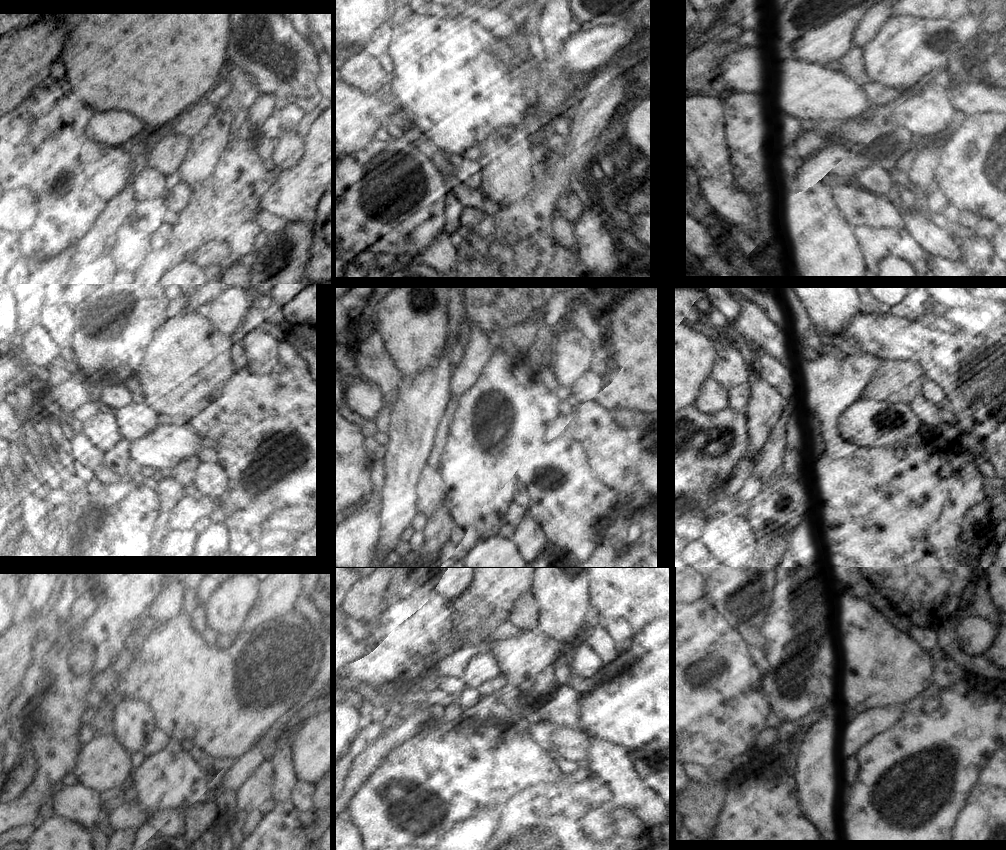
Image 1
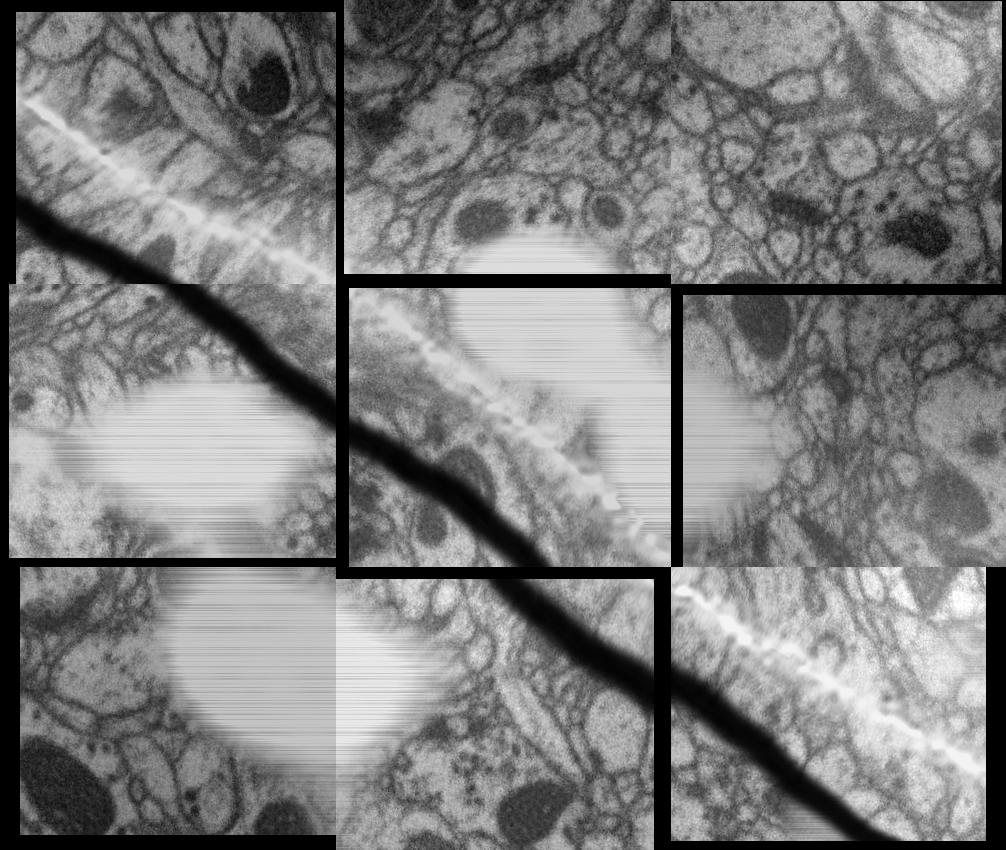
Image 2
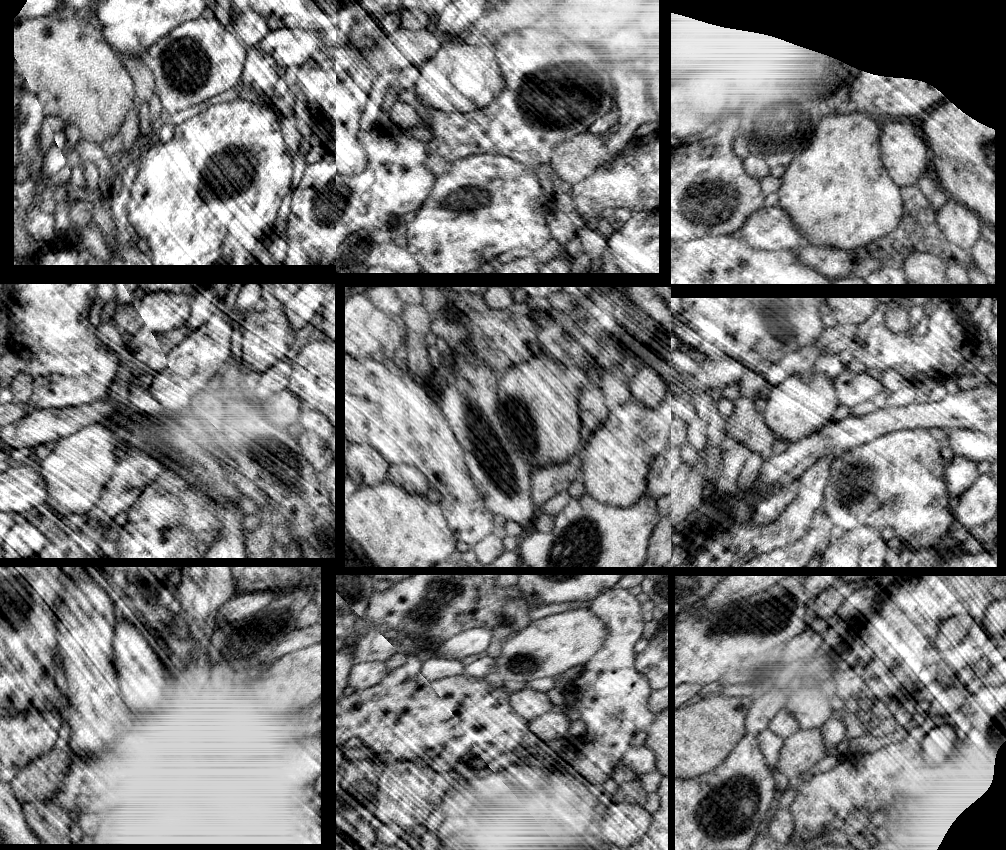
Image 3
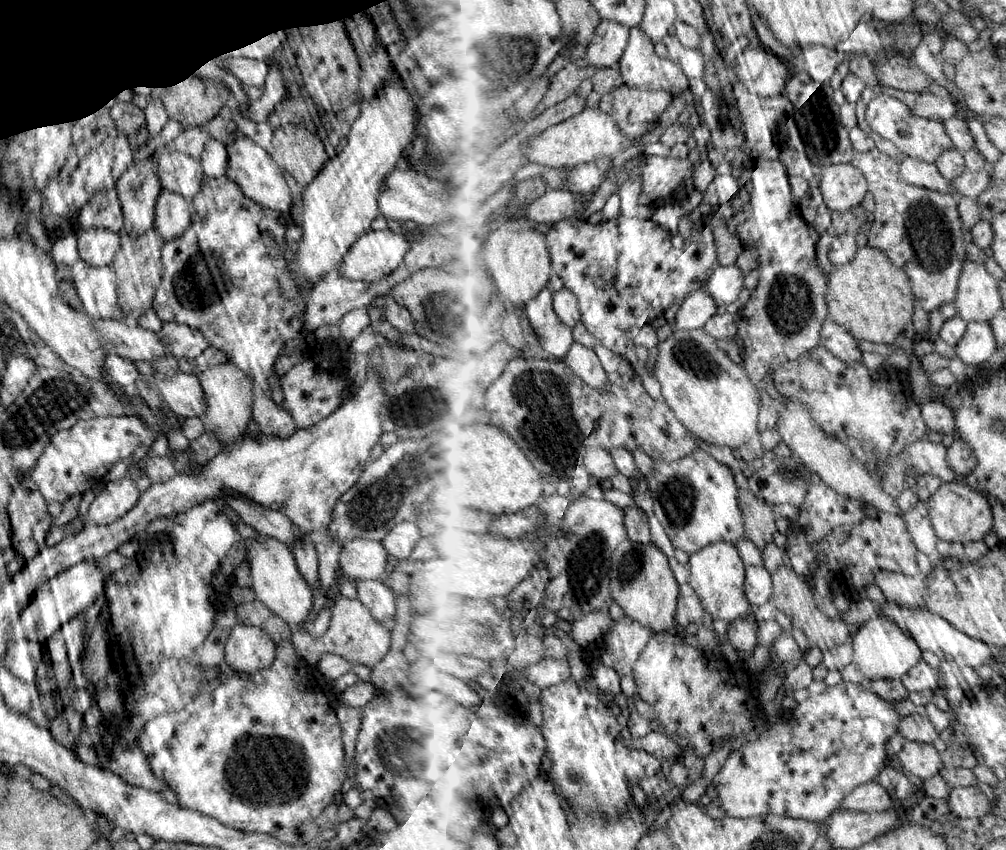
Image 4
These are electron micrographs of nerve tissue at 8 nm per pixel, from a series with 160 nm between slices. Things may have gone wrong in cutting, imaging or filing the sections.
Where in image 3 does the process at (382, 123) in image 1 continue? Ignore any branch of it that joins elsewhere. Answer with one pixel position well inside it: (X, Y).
(410, 790)

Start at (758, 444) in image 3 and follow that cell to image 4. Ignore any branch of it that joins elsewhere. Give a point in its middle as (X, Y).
(790, 593)

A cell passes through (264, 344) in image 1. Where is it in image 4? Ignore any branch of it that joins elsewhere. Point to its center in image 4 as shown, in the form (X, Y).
(833, 338)

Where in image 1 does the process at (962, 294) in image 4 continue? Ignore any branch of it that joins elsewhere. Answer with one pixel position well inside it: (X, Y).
(102, 429)

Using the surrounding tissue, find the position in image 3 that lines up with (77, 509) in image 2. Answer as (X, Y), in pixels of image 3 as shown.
(243, 220)

